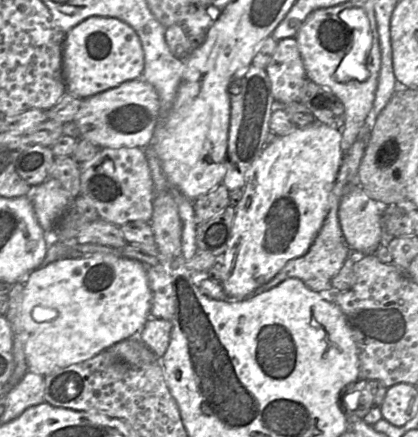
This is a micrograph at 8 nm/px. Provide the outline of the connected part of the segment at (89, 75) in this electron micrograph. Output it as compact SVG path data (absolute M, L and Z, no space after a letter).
M90 17L66 33L63 42L63 71L67 93L80 99L115 88L127 81L142 79L144 50L136 31L125 22L111 17Z

